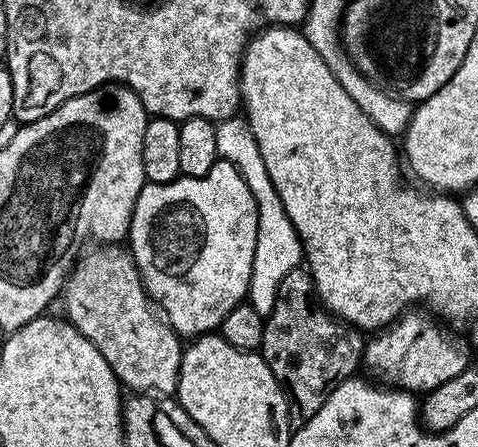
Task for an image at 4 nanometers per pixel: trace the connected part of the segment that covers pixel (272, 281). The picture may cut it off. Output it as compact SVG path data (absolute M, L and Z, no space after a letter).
M237 115L221 120L216 125L216 129L219 156L228 160L230 164L236 165L258 206L256 257L252 257L248 302L254 306L256 313L265 317L272 313L272 305L276 305L276 293L280 289L280 281L284 281L284 277L288 277L288 273L292 273L292 269L296 269L303 262L302 242L292 221L286 216L280 195L268 175L264 157L260 154L260 147L256 142L255 134L252 133L250 123L243 116Z

